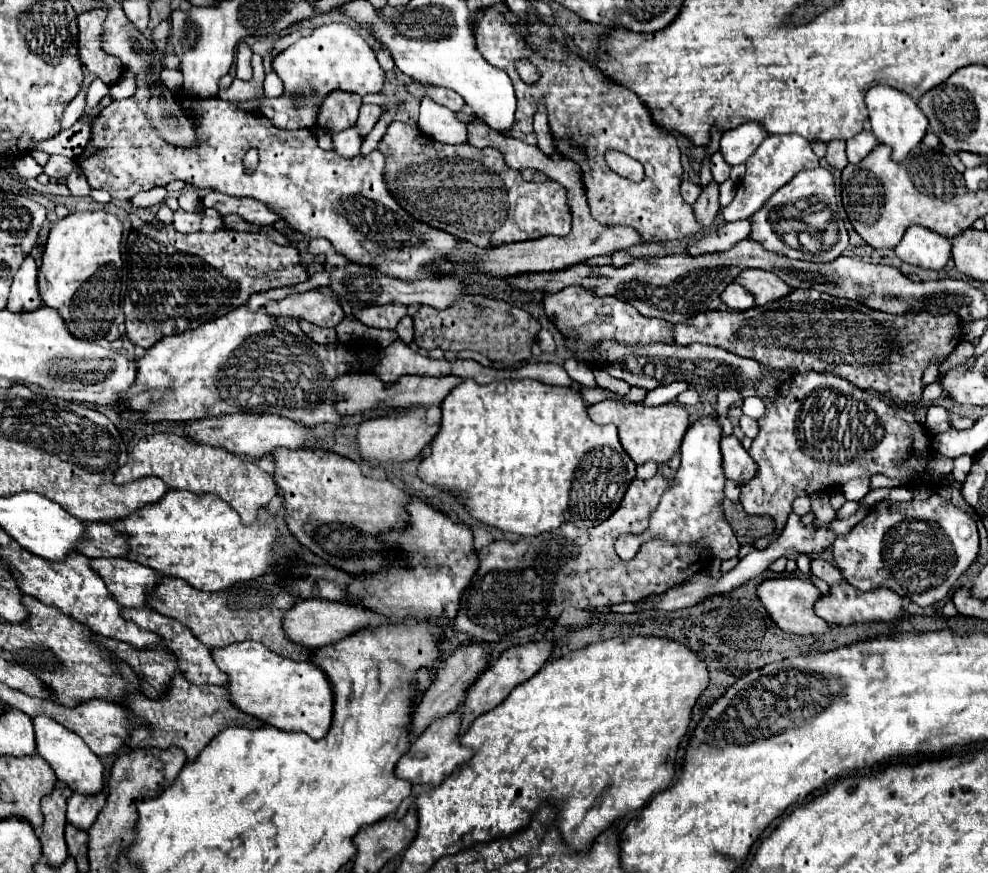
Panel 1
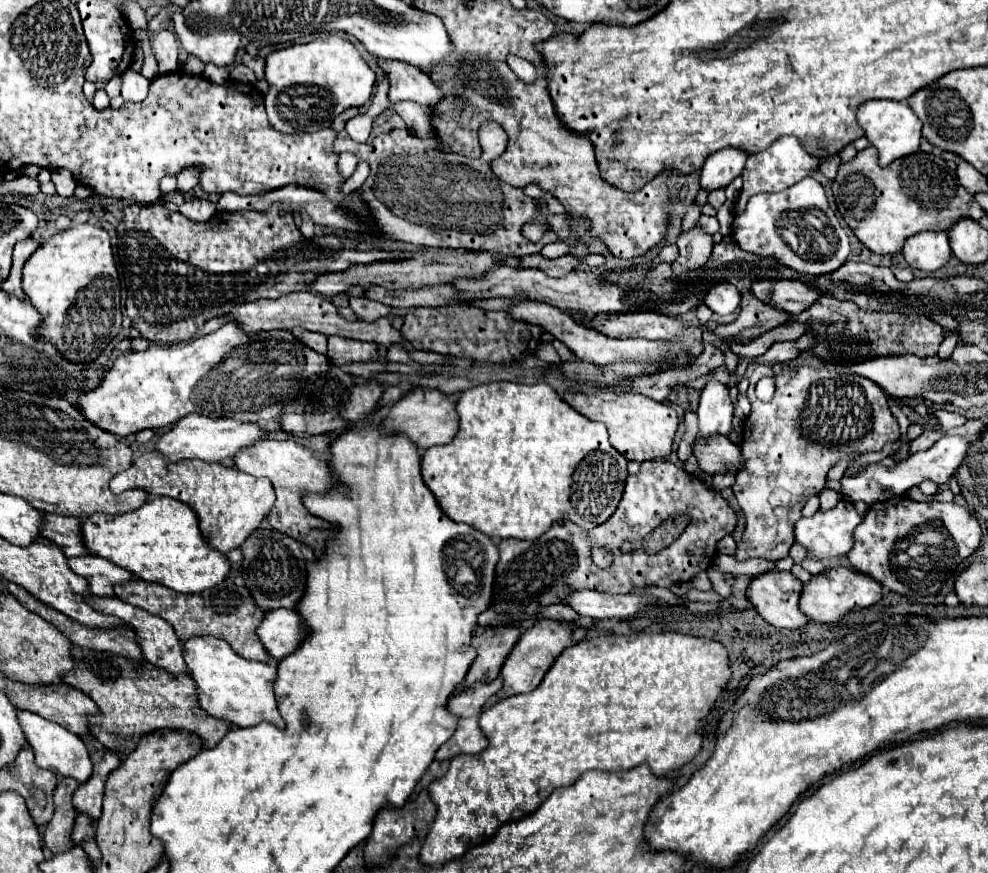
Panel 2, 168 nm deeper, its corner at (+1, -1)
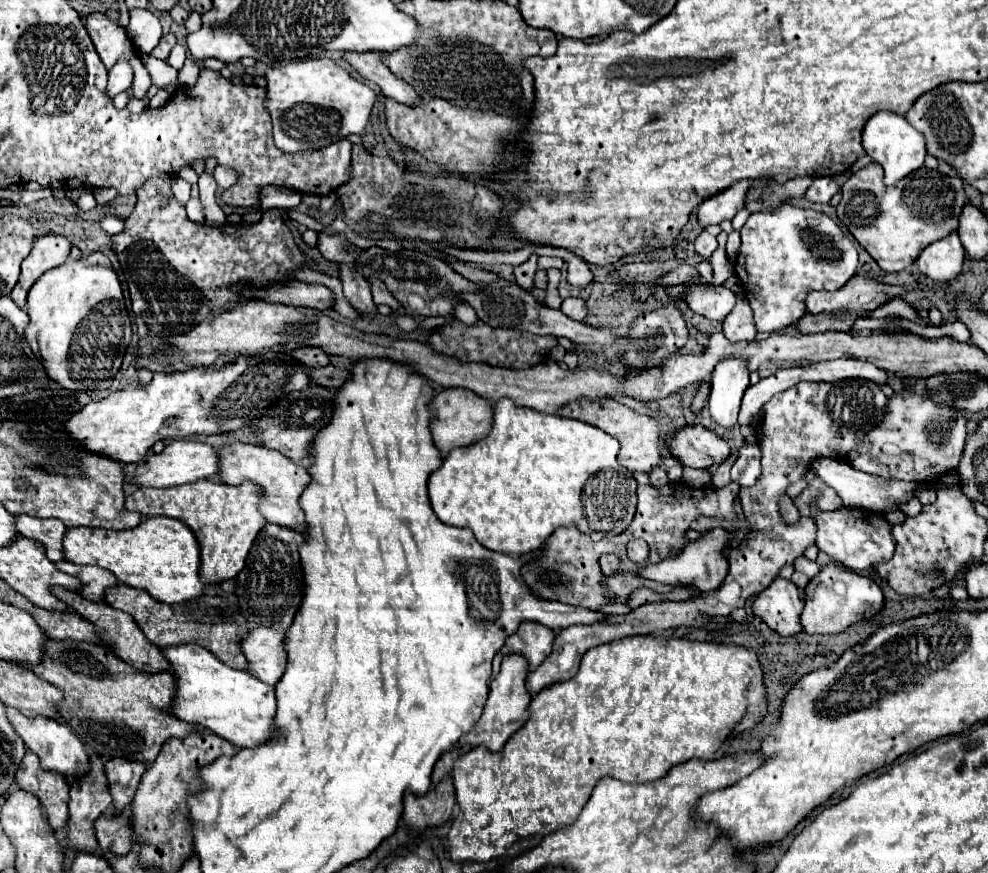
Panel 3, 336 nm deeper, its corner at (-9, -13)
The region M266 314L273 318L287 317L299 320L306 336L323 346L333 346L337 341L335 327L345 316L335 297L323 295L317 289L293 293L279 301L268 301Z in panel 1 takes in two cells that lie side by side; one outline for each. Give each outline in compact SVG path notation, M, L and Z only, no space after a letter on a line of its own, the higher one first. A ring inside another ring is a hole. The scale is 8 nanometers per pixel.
M317 289L293 293L279 301L270 300L263 307L273 318L305 320L324 328L335 328L345 316L337 298L327 297Z
M299 320L299 326L306 336L319 343L319 345L333 346L337 341L335 328L318 327L318 325L313 325L305 320Z

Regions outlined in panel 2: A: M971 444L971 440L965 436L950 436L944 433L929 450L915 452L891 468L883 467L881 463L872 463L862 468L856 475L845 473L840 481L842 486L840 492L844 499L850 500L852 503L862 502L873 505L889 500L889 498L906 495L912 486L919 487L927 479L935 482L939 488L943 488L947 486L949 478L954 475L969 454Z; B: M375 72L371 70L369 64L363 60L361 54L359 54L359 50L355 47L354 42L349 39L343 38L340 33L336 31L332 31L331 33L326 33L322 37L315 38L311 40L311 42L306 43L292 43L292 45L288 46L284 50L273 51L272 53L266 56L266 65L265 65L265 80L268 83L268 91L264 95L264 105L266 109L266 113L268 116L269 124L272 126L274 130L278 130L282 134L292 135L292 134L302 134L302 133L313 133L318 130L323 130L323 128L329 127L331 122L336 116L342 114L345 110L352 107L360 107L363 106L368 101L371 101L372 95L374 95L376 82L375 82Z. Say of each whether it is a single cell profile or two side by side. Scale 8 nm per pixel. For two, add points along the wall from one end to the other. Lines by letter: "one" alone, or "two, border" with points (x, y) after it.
A: one
B: one

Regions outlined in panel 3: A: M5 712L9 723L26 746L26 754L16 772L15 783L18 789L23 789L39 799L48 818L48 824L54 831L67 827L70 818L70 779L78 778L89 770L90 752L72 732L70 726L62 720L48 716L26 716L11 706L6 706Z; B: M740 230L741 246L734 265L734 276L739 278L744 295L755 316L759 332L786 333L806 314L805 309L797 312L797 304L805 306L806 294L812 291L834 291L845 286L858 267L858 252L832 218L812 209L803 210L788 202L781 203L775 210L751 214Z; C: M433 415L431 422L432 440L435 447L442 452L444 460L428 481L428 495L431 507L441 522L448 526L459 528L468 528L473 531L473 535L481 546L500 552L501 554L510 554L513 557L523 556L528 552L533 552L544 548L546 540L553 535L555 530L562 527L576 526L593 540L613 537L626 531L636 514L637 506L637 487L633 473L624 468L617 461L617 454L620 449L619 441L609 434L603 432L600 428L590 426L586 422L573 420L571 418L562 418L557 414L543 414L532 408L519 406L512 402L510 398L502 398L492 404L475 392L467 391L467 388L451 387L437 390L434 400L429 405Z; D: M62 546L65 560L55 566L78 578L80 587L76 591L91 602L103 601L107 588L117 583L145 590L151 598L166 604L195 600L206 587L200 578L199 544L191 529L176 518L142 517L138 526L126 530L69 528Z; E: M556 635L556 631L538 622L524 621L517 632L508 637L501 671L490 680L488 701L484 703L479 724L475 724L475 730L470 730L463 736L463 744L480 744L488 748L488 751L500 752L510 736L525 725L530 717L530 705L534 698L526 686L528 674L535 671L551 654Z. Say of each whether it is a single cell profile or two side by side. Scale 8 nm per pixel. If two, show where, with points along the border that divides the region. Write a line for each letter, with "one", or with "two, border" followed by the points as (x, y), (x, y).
A: two, border (26, 749), (30, 749), (35, 754), (39, 764), (44, 769), (58, 771), (70, 778)
B: one
C: two, border (493, 404), (491, 427), (486, 435), (475, 443), (452, 449), (444, 457)
D: two, border (65, 560), (78, 564), (99, 565), (110, 571), (118, 582)
E: two, border (505, 651), (520, 654), (526, 660), (529, 671)

